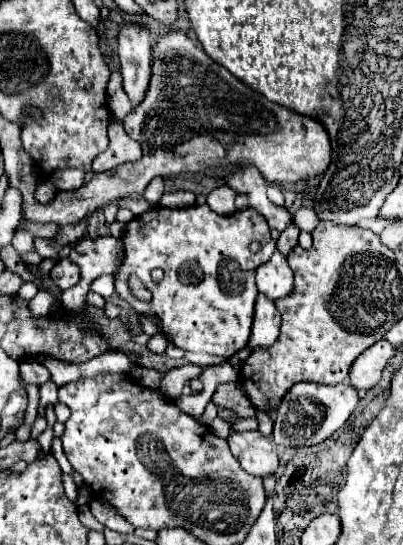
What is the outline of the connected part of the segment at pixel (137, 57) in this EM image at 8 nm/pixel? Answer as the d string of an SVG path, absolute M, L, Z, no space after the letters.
M126 26L120 30L118 58L122 64L124 92L128 94L132 106L138 106L144 100L146 88L150 86L150 72L152 72L150 52L152 46L148 30L138 26Z

